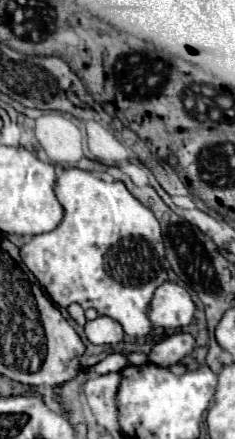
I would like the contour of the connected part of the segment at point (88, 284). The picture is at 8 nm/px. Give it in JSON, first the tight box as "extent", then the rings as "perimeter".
{"extent":[20,169,168,337],"perimeter":[[[64,169],[56,179],[56,197],[64,207],[62,223],[50,231],[36,235],[20,249],[22,261],[34,273],[34,277],[46,287],[52,301],[60,307],[78,303],[84,309],[96,309],[100,315],[116,319],[124,333],[130,337],[144,337],[152,331],[152,323],[146,315],[146,307],[156,291],[168,277],[164,269],[164,243],[160,235],[158,219],[148,207],[144,207],[122,181],[106,183],[82,169]]]}

